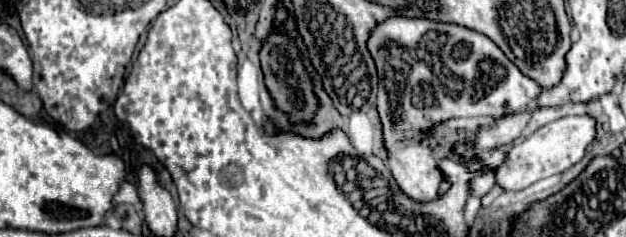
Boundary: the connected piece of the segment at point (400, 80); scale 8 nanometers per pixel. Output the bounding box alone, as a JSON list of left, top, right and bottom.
[368,16,542,202]

